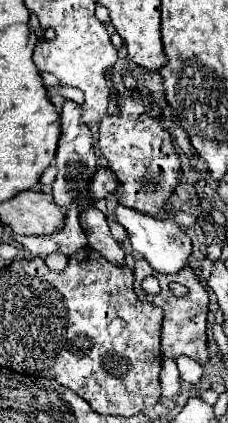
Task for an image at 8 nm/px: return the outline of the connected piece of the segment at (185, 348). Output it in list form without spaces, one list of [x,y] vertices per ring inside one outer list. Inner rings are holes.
[[[136,260],[134,266],[134,290],[138,294],[138,298],[142,300],[150,300],[154,306],[162,308],[164,312],[164,322],[162,322],[162,356],[166,358],[178,358],[178,356],[190,356],[194,360],[198,360],[200,364],[208,362],[208,348],[206,348],[206,314],[208,314],[208,292],[206,288],[202,288],[200,280],[196,278],[194,270],[190,266],[184,266],[180,272],[176,274],[158,274],[158,282],[160,282],[160,292],[158,294],[146,294],[142,290],[142,280],[146,278],[146,260]],[[172,282],[178,282],[182,286],[186,286],[188,294],[182,298],[176,298],[172,290],[168,290],[168,286]]]

